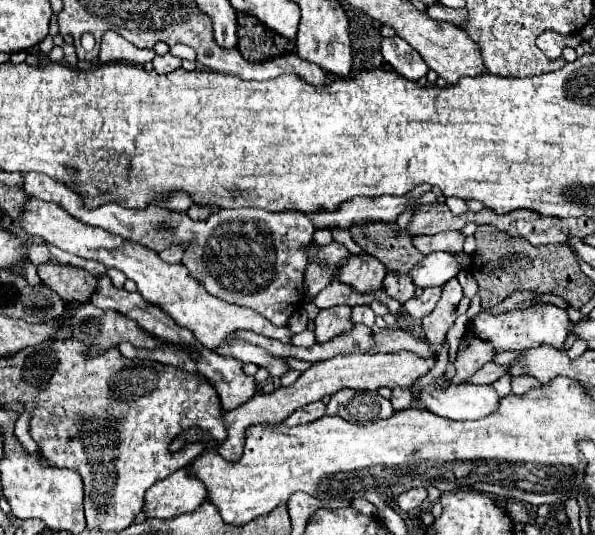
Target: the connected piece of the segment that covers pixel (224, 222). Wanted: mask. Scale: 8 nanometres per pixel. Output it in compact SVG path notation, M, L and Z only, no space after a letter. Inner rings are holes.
M37 172L25 174L23 192L29 198L55 202L73 218L133 240L153 252L163 252L171 246L185 246L181 264L187 266L191 276L201 282L207 292L225 302L253 308L275 326L287 326L291 314L305 302L305 248L313 240L315 226L303 212L269 212L259 208L215 210L207 220L195 222L185 212L159 206L129 210L121 204L103 204L95 210L87 210L73 190Z

